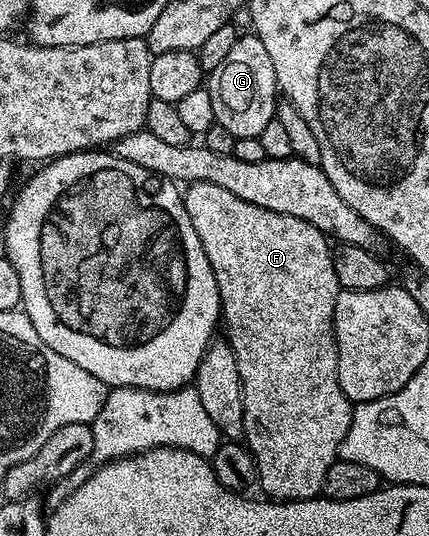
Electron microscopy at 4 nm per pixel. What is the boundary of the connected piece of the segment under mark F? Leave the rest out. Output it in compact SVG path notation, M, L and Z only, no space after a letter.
M193 182L183 191L184 207L190 216L190 224L194 224L194 232L198 232L198 240L202 240L202 248L206 252L206 260L210 260L210 268L216 277L218 284L218 292L220 293L220 308L222 311L223 329L228 329L226 340L232 345L232 351L236 357L238 364L238 376L242 380L242 396L244 397L244 436L243 441L251 450L254 460L256 461L256 477L258 479L259 489L264 489L269 499L272 500L299 500L302 498L317 497L323 491L324 481L326 480L326 472L333 464L338 461L340 445L346 436L346 432L352 423L352 412L354 404L346 396L346 392L342 392L342 384L338 384L338 356L336 355L336 333L334 332L334 304L338 300L341 288L338 284L338 276L334 272L334 250L330 245L329 239L318 228L314 228L314 224L306 224L306 220L298 220L298 216L286 216L282 212L270 212L270 208L258 208L258 204L250 204L250 200L242 200L242 196L234 196L234 192L226 192L226 188L218 188L218 184L210 184L209 182Z

